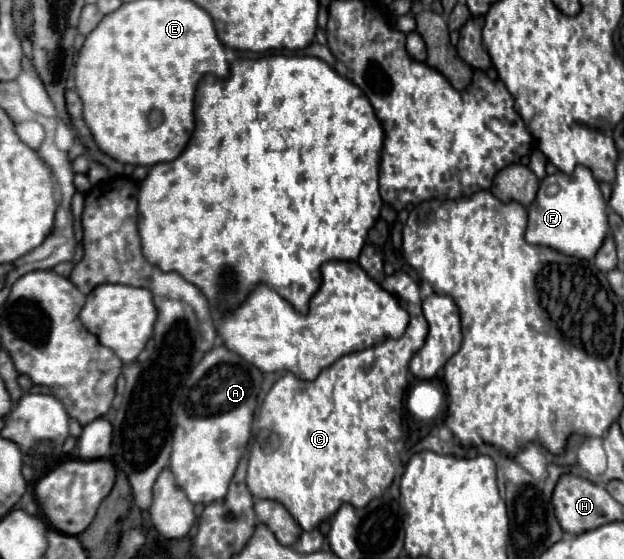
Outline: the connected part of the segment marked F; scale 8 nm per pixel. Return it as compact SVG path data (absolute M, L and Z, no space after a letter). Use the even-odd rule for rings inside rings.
M576 166L572 174L556 172L540 182L536 200L528 212L526 240L536 246L556 248L568 256L580 256L590 260L596 256L600 244L608 234L608 214L606 200L592 172L586 166Z

